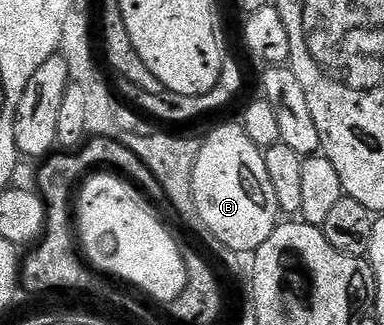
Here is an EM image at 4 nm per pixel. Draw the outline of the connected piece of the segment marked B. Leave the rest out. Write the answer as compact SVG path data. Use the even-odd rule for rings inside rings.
M239 122L213 129L207 141L200 143L197 166L193 170L195 216L229 250L253 254L281 223L277 194L263 153L264 149L255 145Z

